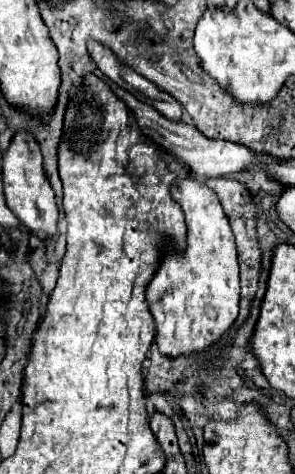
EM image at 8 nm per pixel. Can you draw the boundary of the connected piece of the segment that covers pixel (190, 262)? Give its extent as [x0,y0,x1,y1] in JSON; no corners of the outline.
[146,178,240,358]

